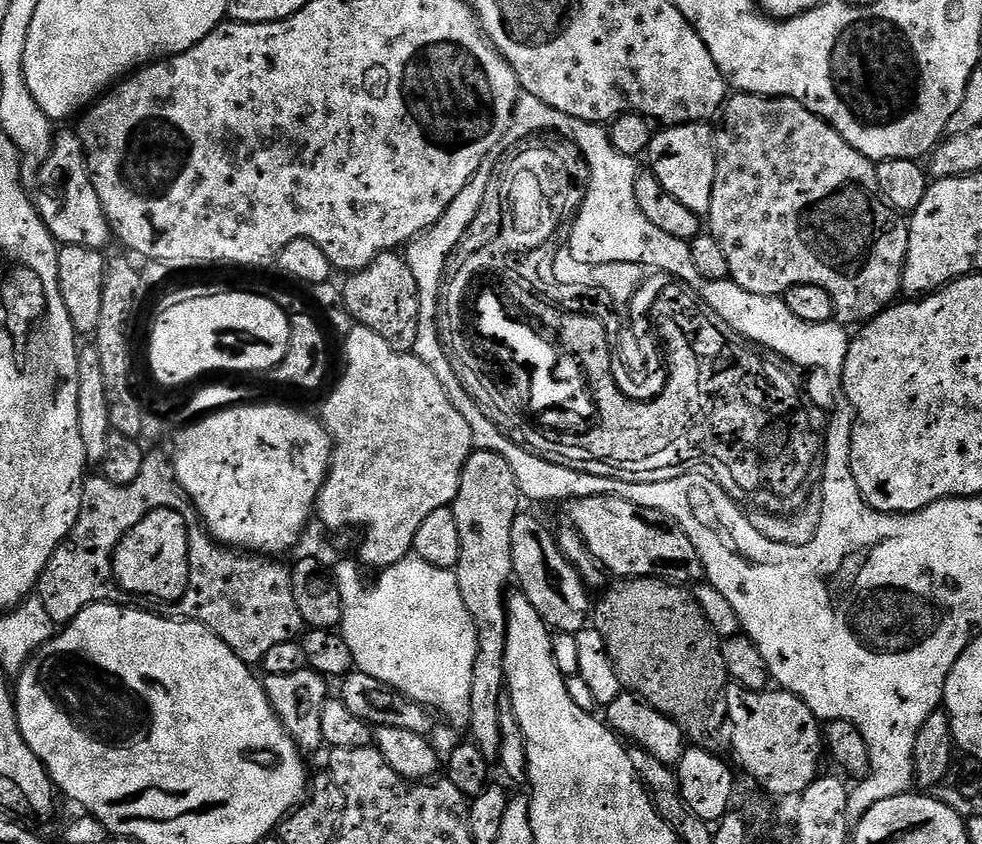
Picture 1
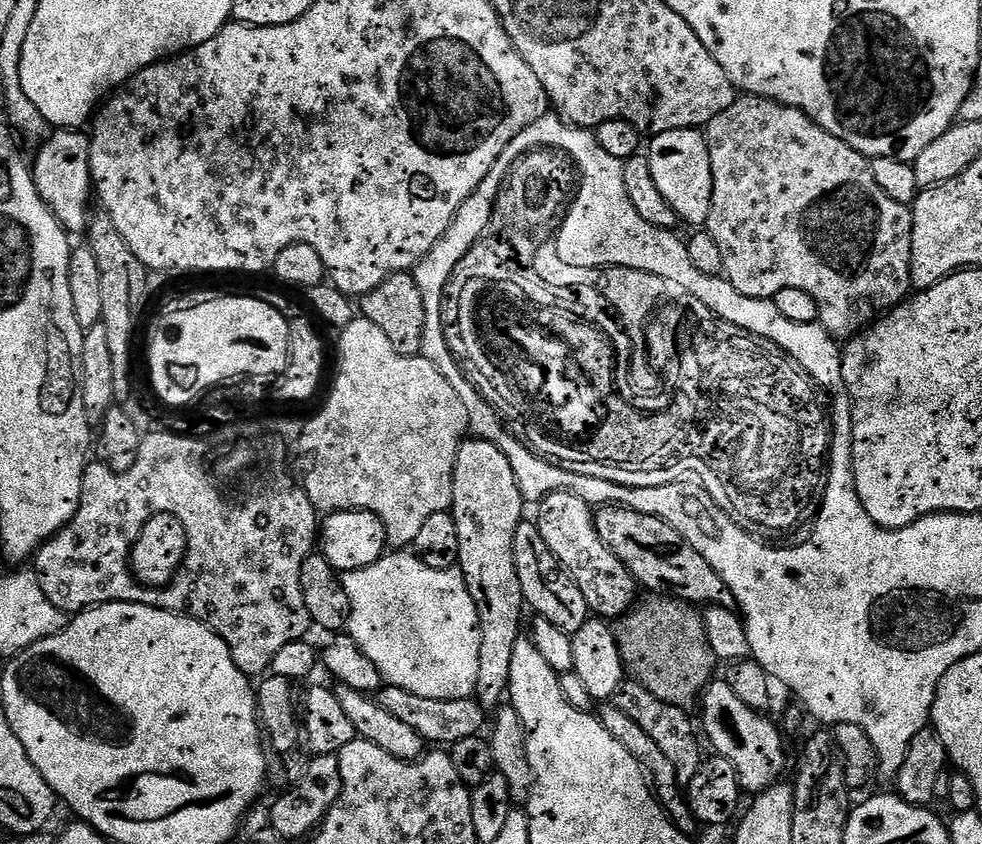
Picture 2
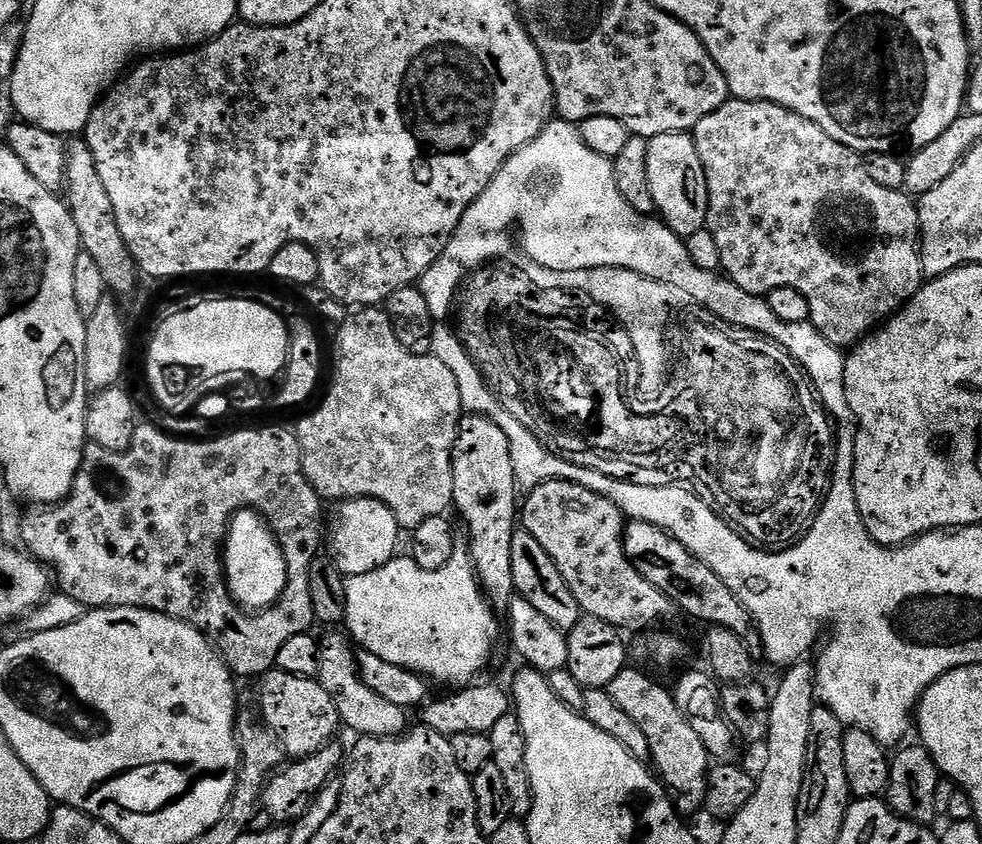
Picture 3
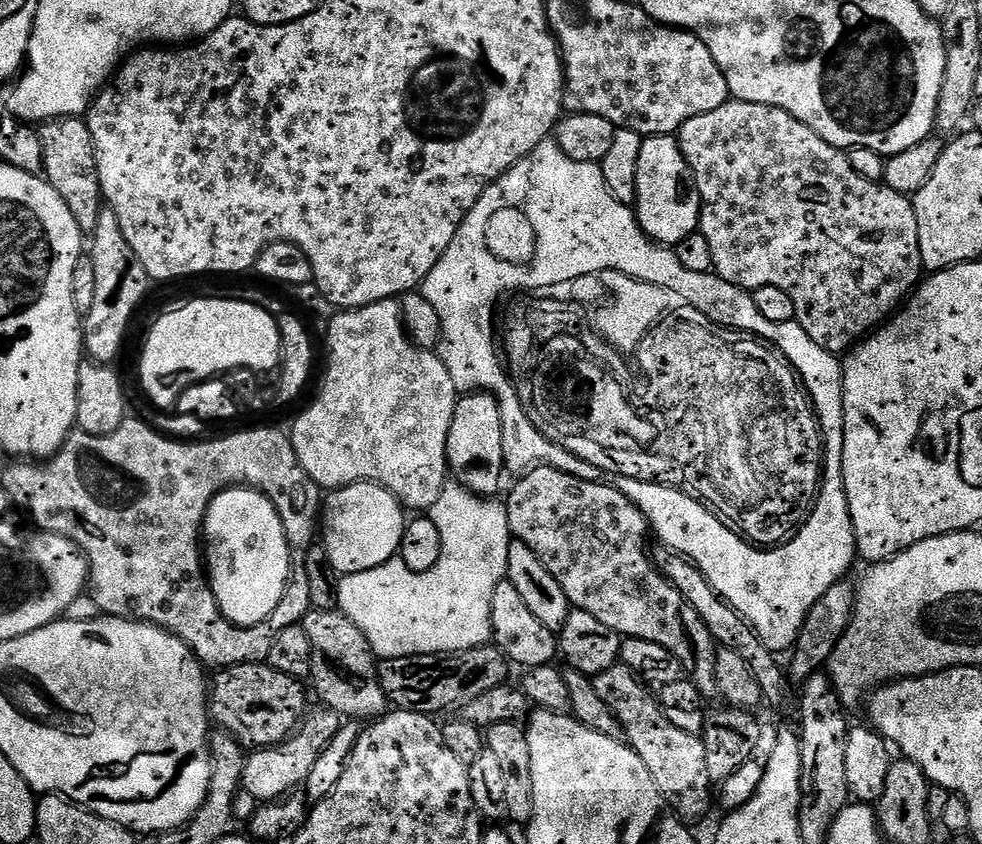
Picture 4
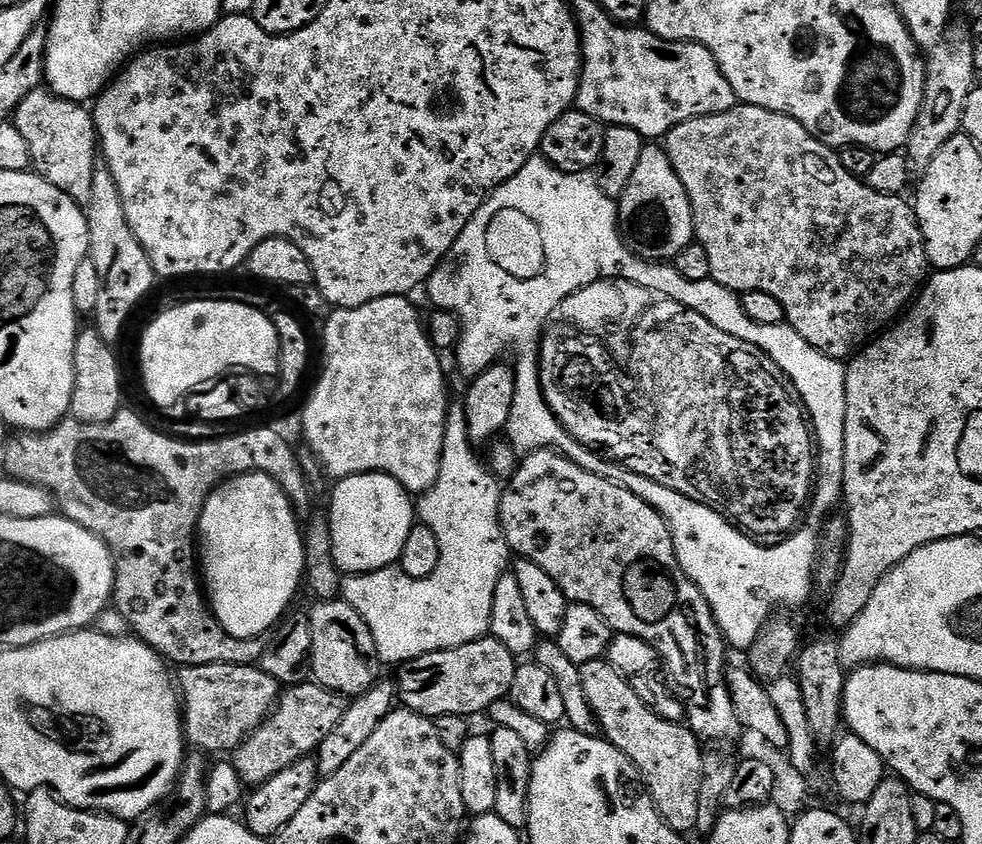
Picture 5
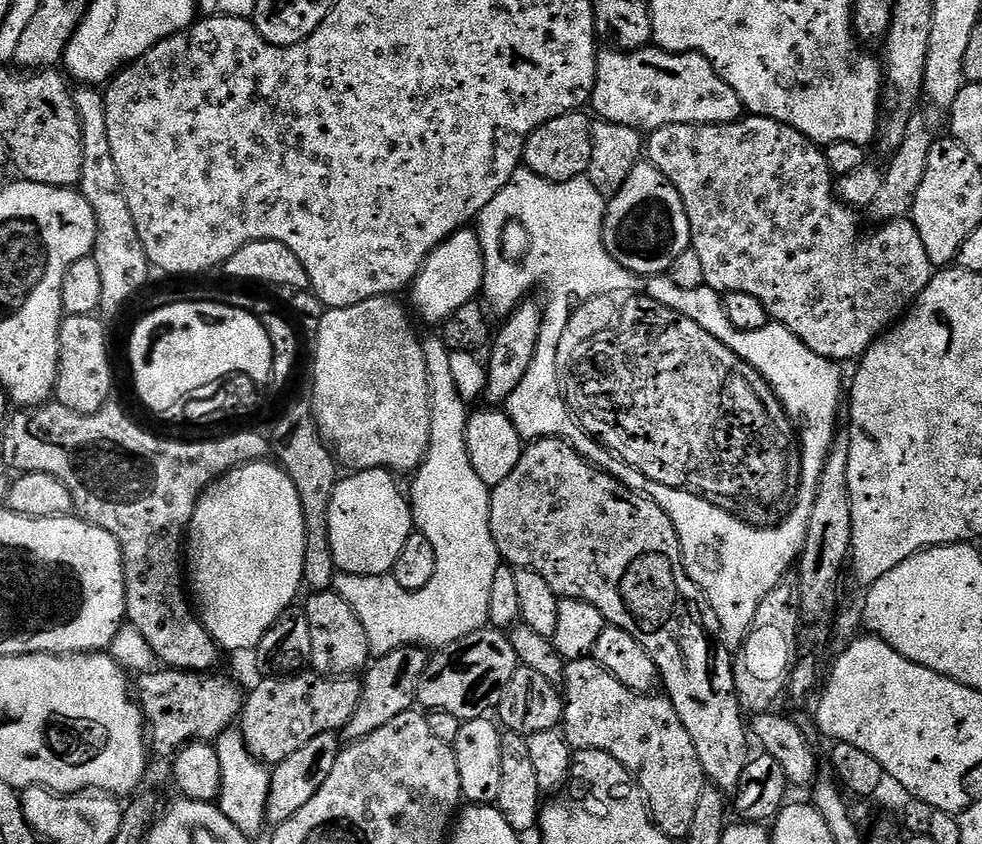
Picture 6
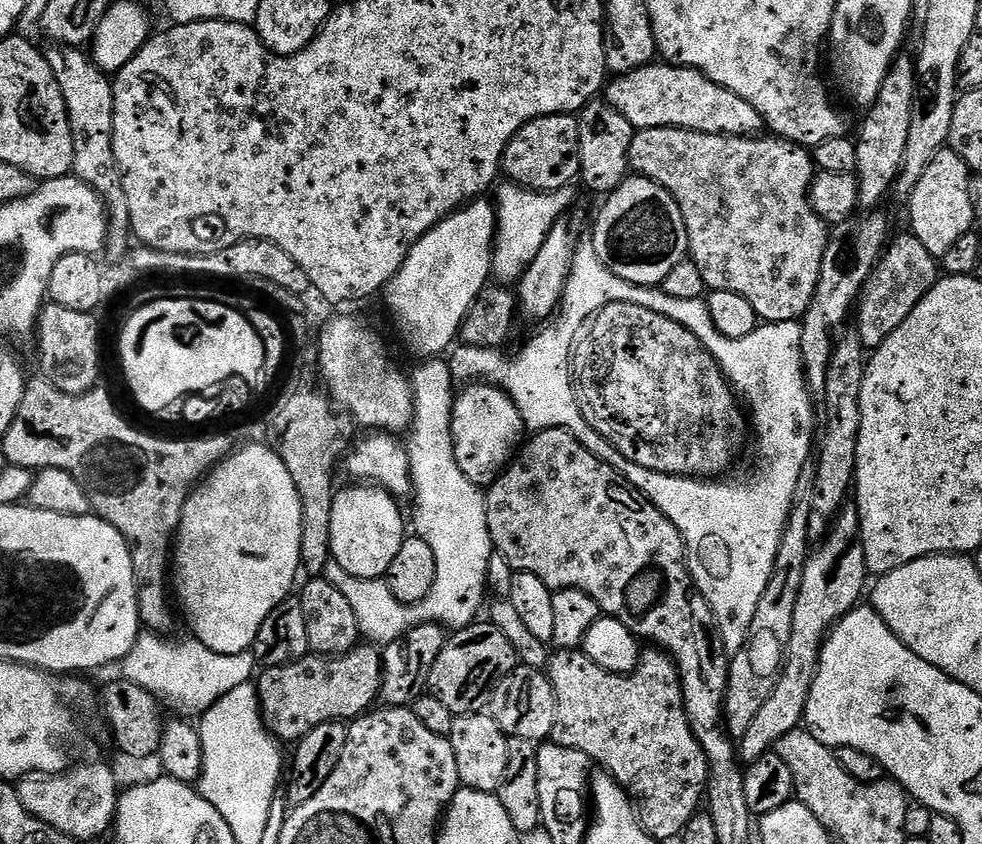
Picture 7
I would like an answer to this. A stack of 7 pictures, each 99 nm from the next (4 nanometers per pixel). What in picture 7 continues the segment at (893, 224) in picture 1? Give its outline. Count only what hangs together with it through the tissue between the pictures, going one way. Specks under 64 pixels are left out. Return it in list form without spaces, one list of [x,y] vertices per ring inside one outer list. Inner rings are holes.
[[[642,128],[633,135],[630,142],[628,166],[635,175],[644,176],[645,179],[653,180],[658,186],[662,186],[671,194],[674,202],[678,202],[678,210],[682,210],[682,222],[686,222],[688,256],[694,262],[694,266],[698,266],[698,270],[702,273],[705,289],[713,292],[726,290],[730,294],[742,294],[742,298],[746,298],[746,302],[750,302],[750,306],[754,306],[757,317],[761,321],[777,324],[778,322],[800,320],[806,314],[818,286],[818,278],[822,270],[822,258],[826,254],[826,246],[830,239],[830,228],[822,218],[818,218],[818,214],[808,202],[808,193],[812,190],[814,179],[811,151],[800,147],[798,144],[792,144],[788,140],[760,139],[764,138],[710,136],[705,132],[693,132],[690,128]],[[905,234],[895,240],[896,237],[885,247],[871,278],[864,283],[864,290],[854,308],[855,331],[860,343],[868,350],[875,350],[883,340],[890,338],[890,334],[894,334],[894,330],[898,330],[898,326],[902,326],[902,322],[906,322],[906,318],[910,318],[914,306],[922,302],[938,279],[937,257],[932,256],[916,236]]]

